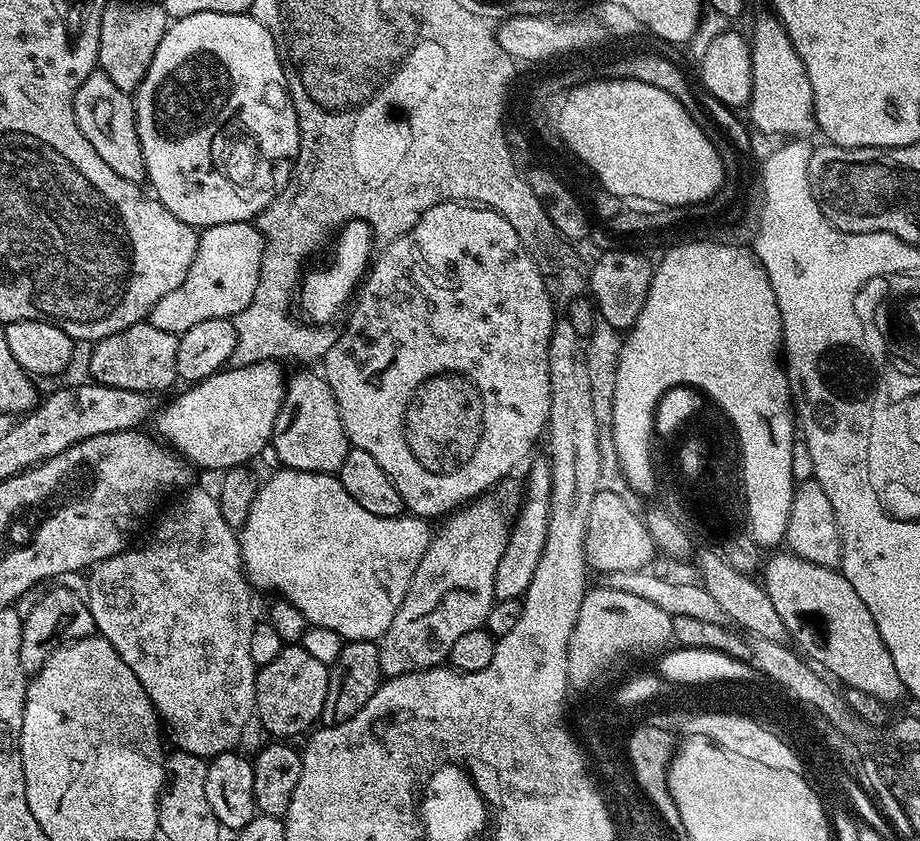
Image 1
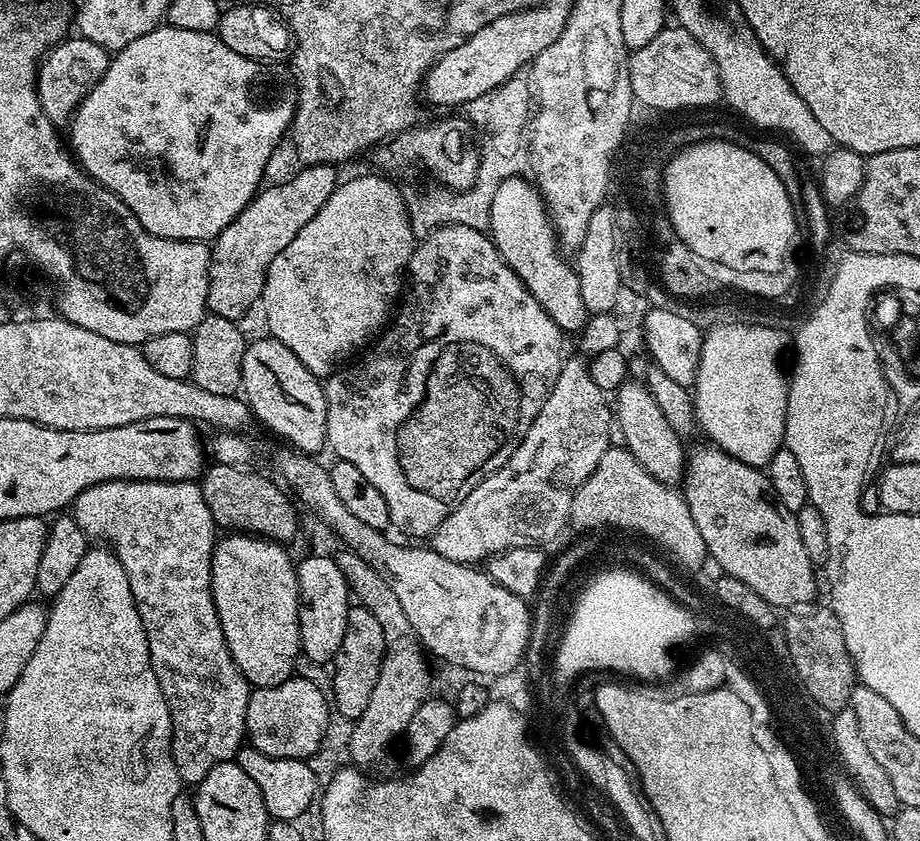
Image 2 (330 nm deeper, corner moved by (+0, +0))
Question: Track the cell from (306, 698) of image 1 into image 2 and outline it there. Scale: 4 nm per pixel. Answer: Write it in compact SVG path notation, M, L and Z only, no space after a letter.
M299 674L278 686L252 688L243 720L247 743L262 750L262 754L270 754L270 758L311 761L329 735L328 712L330 716L330 700L326 693Z

